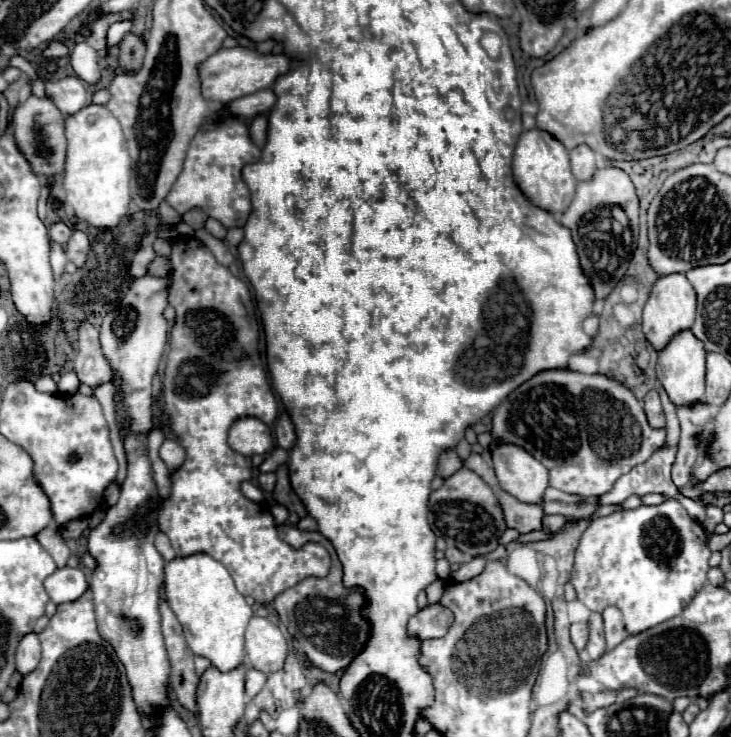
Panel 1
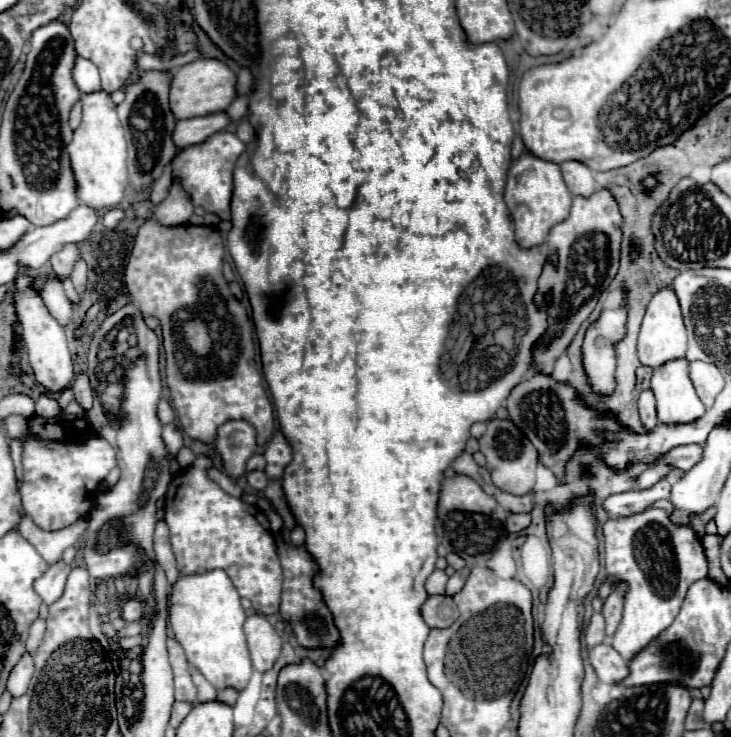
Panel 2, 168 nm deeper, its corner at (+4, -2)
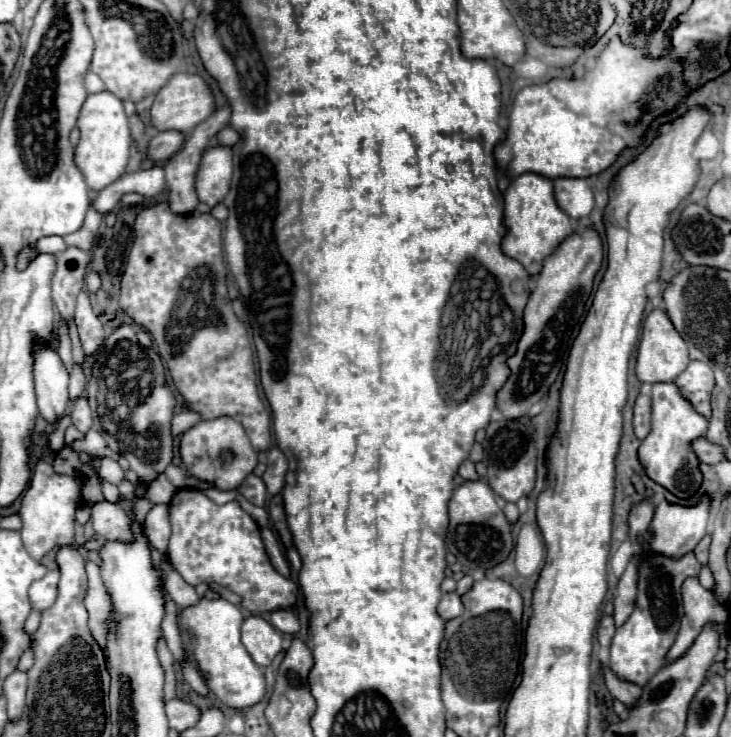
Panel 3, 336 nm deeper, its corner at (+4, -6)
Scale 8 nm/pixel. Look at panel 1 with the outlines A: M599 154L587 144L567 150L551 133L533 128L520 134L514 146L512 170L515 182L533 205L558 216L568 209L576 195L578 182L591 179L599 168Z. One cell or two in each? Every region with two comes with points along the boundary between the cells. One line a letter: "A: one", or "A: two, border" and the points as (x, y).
A: two, border (569, 150), (571, 172), (578, 181)

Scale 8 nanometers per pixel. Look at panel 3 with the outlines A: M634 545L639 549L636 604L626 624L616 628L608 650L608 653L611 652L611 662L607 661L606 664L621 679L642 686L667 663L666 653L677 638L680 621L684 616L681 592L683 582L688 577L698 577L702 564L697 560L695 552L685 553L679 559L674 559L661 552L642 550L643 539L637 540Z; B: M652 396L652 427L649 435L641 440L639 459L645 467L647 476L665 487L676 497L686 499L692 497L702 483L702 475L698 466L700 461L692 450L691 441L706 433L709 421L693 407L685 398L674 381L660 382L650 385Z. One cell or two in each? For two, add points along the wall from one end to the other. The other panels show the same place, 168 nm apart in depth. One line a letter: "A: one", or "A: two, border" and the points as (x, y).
A: one
B: one

